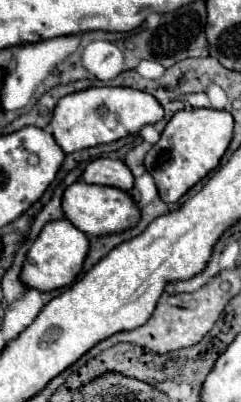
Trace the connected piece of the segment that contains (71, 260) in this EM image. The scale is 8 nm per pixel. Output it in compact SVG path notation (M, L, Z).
M67 218L59 222L49 222L41 230L41 234L37 236L27 254L27 262L23 266L23 282L27 282L29 288L35 288L39 292L71 286L83 268L87 252L89 252L89 238L81 230L77 230Z

